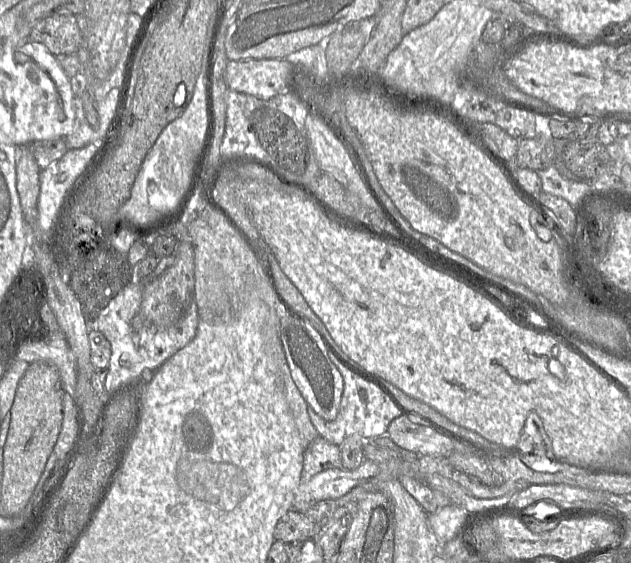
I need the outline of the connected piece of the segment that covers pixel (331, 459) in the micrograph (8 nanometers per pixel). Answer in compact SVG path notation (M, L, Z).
M318 436L305 450L302 483L330 468L342 468L340 448Z

